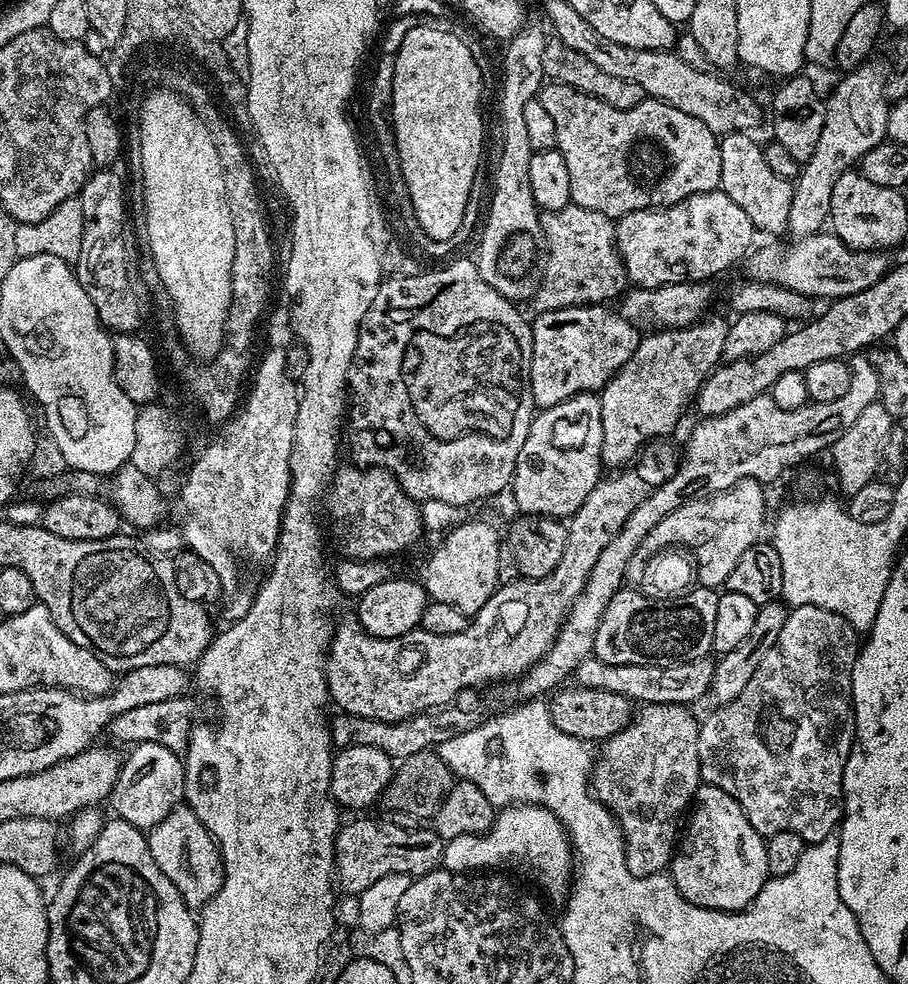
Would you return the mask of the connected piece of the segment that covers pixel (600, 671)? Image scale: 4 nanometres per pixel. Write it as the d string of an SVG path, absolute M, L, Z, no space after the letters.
M709 655L699 656L697 659L673 661L663 666L659 664L602 663L595 656L589 656L577 666L574 678L583 688L605 689L610 693L618 693L620 696L642 704L688 706L707 695L714 668L715 661Z

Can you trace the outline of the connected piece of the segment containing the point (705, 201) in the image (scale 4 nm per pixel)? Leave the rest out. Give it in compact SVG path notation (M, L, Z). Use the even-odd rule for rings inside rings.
M719 190L691 196L668 208L631 212L619 217L615 226L620 261L626 266L629 281L642 288L708 282L711 276L743 261L753 247L754 229L746 210Z

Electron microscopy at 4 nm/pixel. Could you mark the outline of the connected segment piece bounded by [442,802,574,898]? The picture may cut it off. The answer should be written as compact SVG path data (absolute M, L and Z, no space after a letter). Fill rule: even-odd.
M517 802L511 806L501 807L488 831L447 841L444 845L442 864L447 871L457 874L476 874L481 870L500 870L503 864L513 864L516 868L525 868L536 879L538 887L545 888L550 895L560 896L560 898L567 897L570 885L574 880L574 849L568 839L568 834L557 816L541 804Z

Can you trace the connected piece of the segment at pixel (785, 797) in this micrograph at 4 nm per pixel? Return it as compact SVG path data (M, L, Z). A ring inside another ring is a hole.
M798 606L792 608L786 618L786 626L782 626L782 634L778 634L778 642L770 646L766 658L754 670L754 678L742 689L742 694L729 704L721 704L700 724L698 734L698 760L700 762L700 778L703 783L718 786L718 790L726 790L742 806L746 818L750 818L750 826L758 830L762 837L773 836L779 832L793 832L802 837L808 844L822 844L825 838L837 831L844 815L844 767L848 755L852 753L852 742L856 735L856 714L852 711L852 671L856 665L856 655L862 647L862 640L857 629L850 621L837 612L831 612L818 606Z

